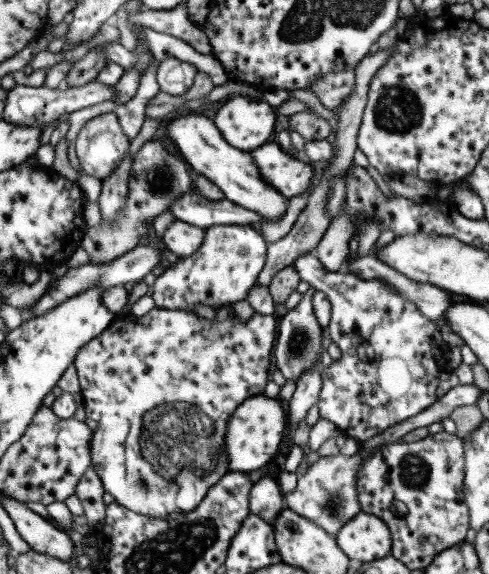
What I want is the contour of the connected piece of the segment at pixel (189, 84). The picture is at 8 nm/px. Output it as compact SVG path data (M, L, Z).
M173 57L165 59L158 65L157 70L157 83L159 84L161 94L170 96L182 96L186 94L193 87L193 80L197 72L196 66L191 63L180 61Z

